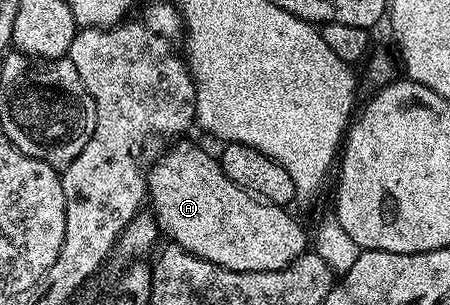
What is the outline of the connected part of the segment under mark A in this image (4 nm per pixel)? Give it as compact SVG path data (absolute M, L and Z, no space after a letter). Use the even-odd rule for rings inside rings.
M175 142L170 145L171 148L152 165L153 170L147 175L147 190L149 193L149 204L152 209L155 209L155 217L159 223L160 233L164 237L167 236L172 245L177 248L183 248L189 254L193 254L197 258L202 260L208 260L213 262L217 266L222 268L228 268L229 270L237 270L238 272L268 272L269 270L281 270L282 268L288 268L293 261L299 259L304 255L309 248L309 236L303 233L303 228L294 220L293 217L287 213L288 209L281 204L270 204L268 200L260 200L258 196L252 196L251 193L246 192L241 186L237 186L223 173L223 165L218 159L215 160L206 152L203 148L198 148L195 144L179 144L183 142Z

